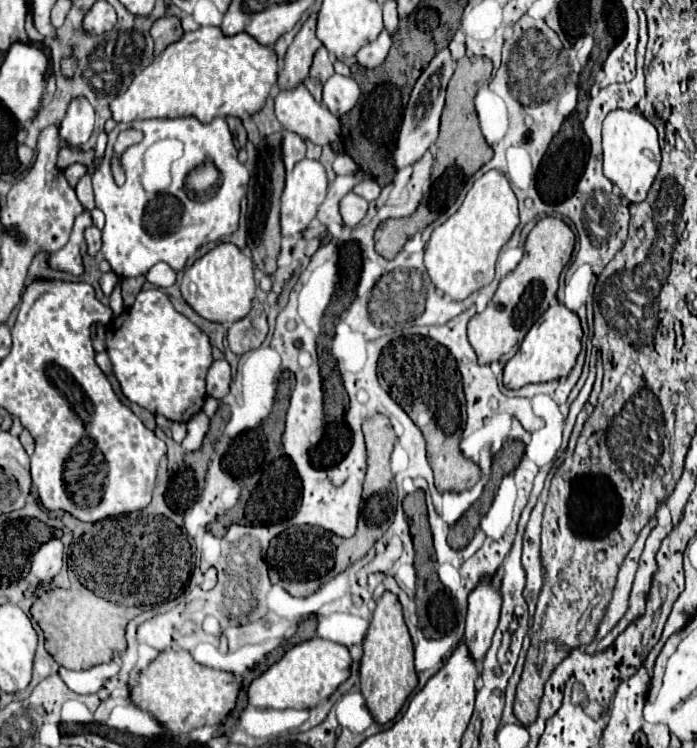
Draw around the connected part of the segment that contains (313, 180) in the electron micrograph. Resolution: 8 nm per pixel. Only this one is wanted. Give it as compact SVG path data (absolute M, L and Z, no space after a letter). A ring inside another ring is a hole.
M300 160L294 166L282 192L282 236L296 236L308 228L326 198L326 188L326 170L318 160Z

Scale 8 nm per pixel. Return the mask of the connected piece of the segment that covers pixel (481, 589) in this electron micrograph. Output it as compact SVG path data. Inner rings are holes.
M484 582L468 596L464 644L468 644L472 660L480 662L488 652L492 634L498 624L498 616L500 616L500 590L492 588L492 582Z

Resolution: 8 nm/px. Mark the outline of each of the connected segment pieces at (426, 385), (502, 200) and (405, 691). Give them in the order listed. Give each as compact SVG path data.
M400 336L392 340L380 354L378 378L382 388L406 410L414 424L426 438L428 462L434 470L434 482L440 492L444 490L468 490L472 488L482 472L476 464L466 458L460 450L460 438L464 432L464 384L456 360L432 338L424 336Z
M500 170L484 172L464 198L464 204L438 228L434 228L424 254L432 284L452 300L464 300L474 290L488 286L494 278L494 264L500 248L520 224L518 200L508 178Z
M384 592L372 614L370 628L364 640L364 654L360 662L360 688L374 720L378 724L386 724L394 720L400 708L404 706L408 694L416 688L416 684L418 678L414 670L414 646L404 622L402 604L396 594Z

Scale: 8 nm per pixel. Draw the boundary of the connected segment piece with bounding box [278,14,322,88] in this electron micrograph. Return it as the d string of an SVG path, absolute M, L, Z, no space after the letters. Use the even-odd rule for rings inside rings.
M316 14L302 24L300 32L296 34L294 42L290 44L290 48L284 56L282 72L278 78L278 88L296 88L296 84L302 84L304 78L308 76L312 56L322 46L322 42L316 38L314 30L316 30Z

